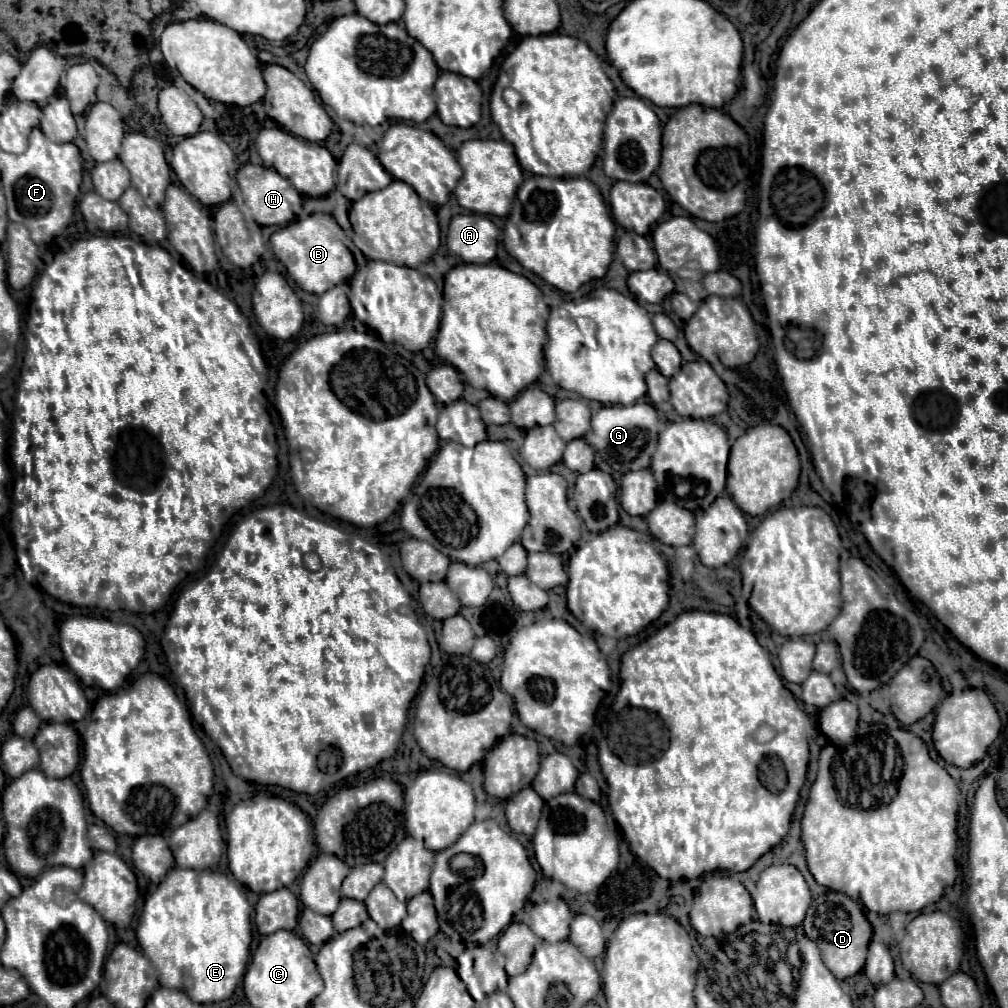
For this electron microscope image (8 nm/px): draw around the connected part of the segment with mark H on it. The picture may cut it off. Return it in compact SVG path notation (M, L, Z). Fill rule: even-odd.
M263 160L261 161L261 165L245 164L237 172L237 184L243 192L245 204L249 206L249 210L253 214L253 220L259 226L269 226L269 224L283 226L283 224L293 221L300 213L305 198L314 196L299 194L297 188L287 178L283 178L275 168L269 168L263 164Z

